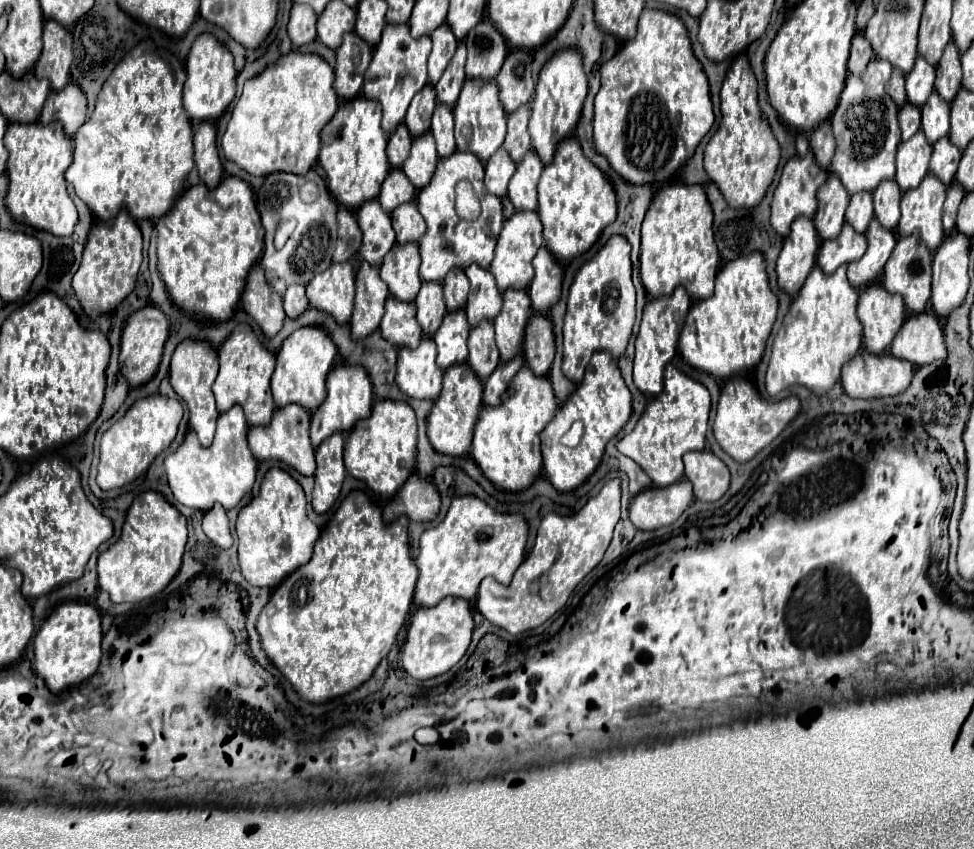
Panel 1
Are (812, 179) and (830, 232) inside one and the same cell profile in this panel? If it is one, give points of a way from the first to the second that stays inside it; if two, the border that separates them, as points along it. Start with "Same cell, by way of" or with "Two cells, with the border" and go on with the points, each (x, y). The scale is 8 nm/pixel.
Two cells, with the border (813, 218), (818, 208), (818, 189), (822, 187), (824, 183), (826, 183), (830, 173)

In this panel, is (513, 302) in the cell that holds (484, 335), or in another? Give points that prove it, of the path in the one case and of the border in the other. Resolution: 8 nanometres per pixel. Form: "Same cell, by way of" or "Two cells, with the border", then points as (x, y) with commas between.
Two cells, with the border (493, 321), (493, 326), (495, 329), (495, 342), (499, 349), (501, 362)

